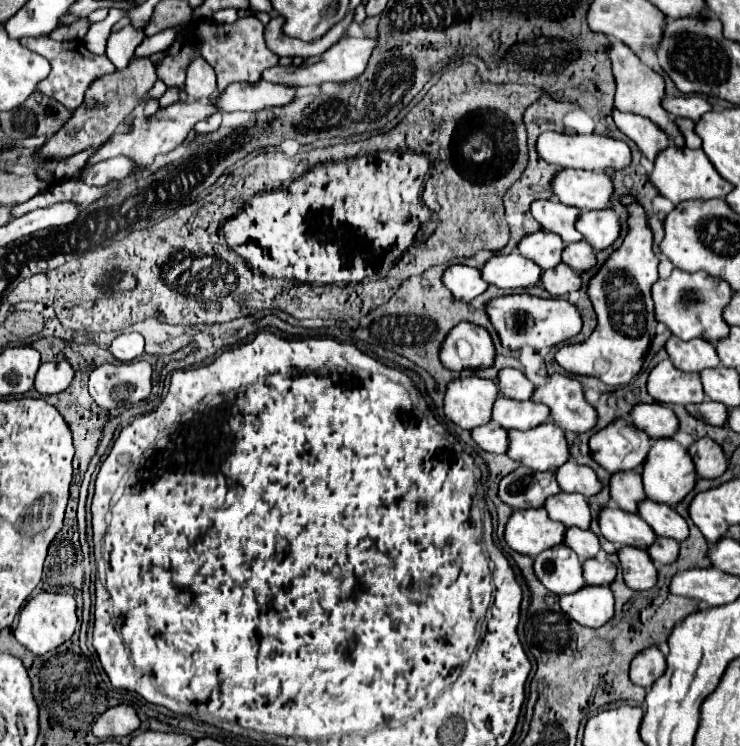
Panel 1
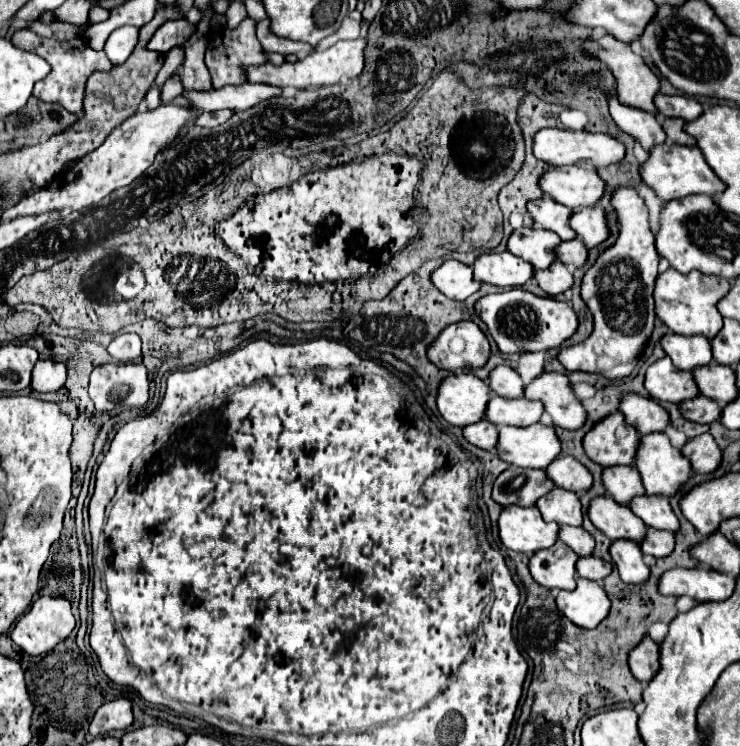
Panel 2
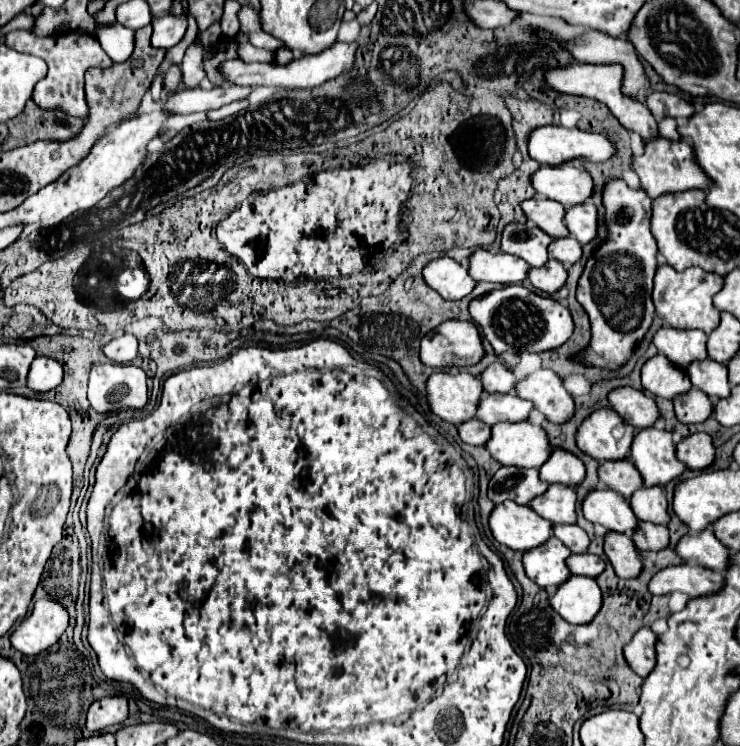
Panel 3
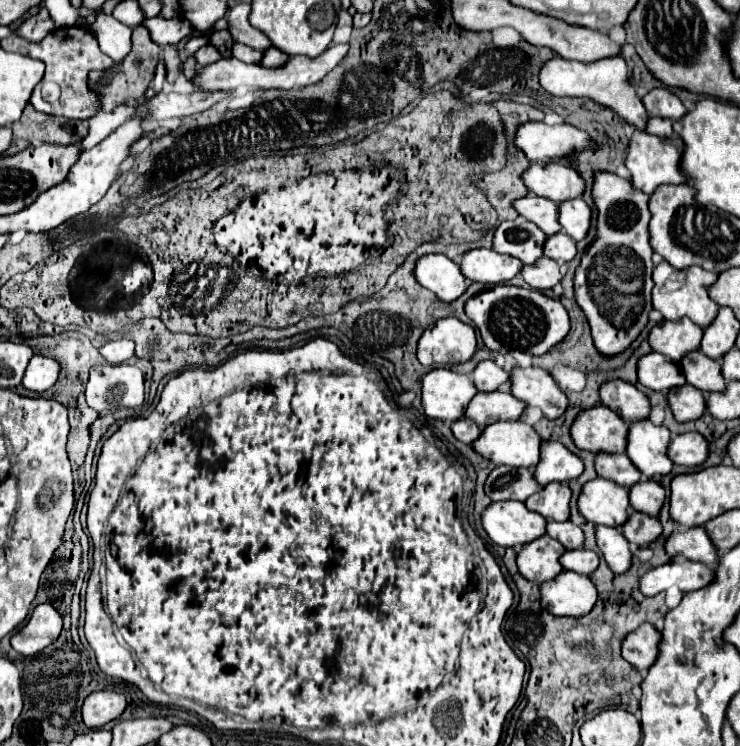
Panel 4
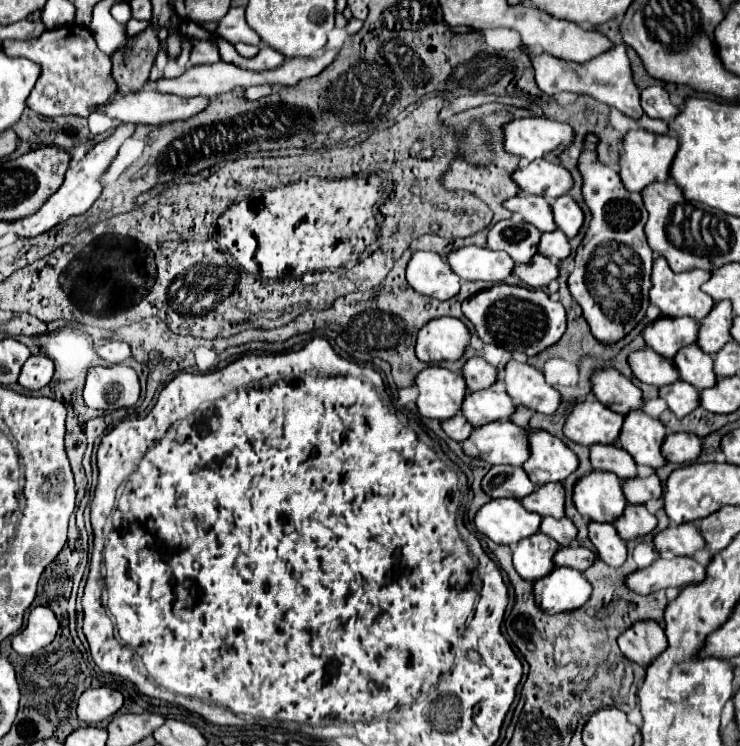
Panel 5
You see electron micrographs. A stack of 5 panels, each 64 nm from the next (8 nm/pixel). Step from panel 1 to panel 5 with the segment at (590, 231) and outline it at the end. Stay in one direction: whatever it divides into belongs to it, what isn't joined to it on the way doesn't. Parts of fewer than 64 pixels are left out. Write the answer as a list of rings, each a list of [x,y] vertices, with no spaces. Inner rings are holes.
[[[560,196],[558,200],[554,200],[552,212],[554,212],[554,222],[568,238],[574,238],[580,232],[584,224],[584,210],[572,196]]]

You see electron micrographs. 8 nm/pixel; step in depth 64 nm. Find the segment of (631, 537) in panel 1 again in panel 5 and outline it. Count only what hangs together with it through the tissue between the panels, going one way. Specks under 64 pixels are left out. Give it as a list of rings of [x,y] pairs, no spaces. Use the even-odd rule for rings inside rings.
[[[590,472],[574,486],[574,504],[588,520],[612,524],[624,514],[628,502],[616,476],[608,472]]]

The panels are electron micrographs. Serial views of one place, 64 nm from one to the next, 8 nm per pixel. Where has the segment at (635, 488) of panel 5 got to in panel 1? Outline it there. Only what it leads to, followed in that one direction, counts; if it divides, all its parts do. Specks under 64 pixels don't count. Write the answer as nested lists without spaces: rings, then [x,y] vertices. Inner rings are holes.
[[[644,500],[644,504],[640,504],[640,516],[654,528],[658,536],[674,538],[678,542],[684,542],[688,538],[688,524],[674,508]]]

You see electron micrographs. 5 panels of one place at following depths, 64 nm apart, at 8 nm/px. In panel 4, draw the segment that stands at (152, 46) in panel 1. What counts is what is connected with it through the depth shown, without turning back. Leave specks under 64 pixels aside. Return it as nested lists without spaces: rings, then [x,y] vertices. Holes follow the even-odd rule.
[[[156,16],[156,18],[148,18],[144,22],[144,26],[150,30],[152,34],[152,40],[156,40],[156,44],[162,44],[162,46],[176,46],[184,36],[200,36],[202,32],[190,28],[188,20],[184,20],[184,16],[178,16],[178,18],[162,18],[162,16]]]

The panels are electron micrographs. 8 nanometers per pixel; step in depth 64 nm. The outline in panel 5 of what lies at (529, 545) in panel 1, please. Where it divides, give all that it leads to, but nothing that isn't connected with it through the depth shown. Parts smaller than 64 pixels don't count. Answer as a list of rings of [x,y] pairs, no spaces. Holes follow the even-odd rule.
[[[490,500],[476,514],[476,528],[496,544],[516,544],[540,530],[542,516],[528,512],[520,500]]]

